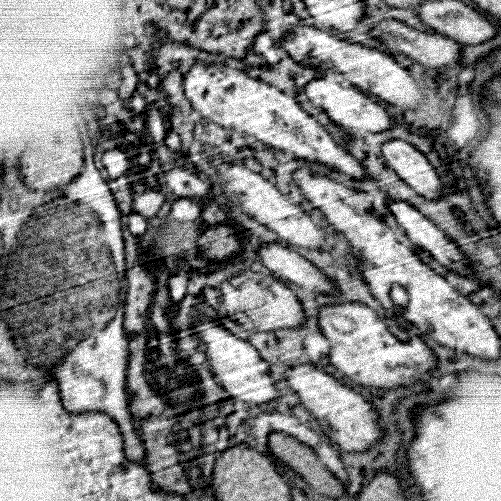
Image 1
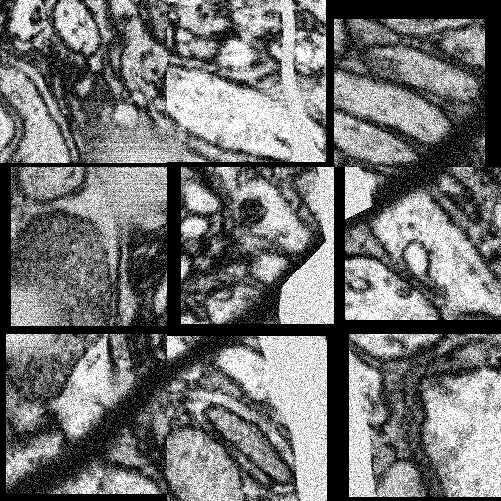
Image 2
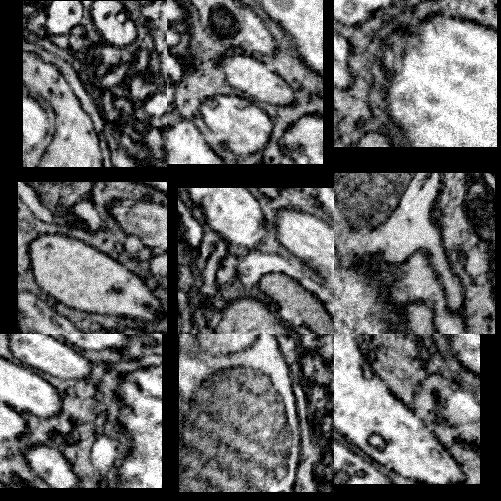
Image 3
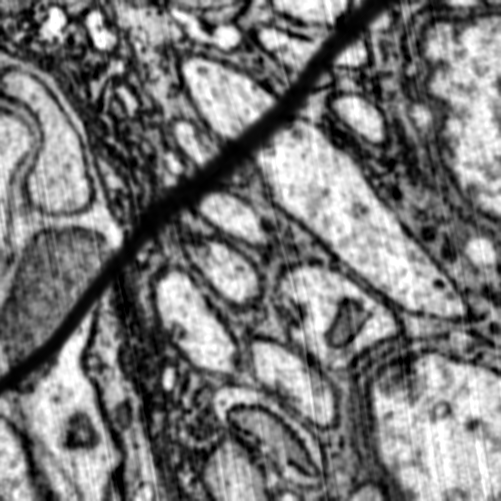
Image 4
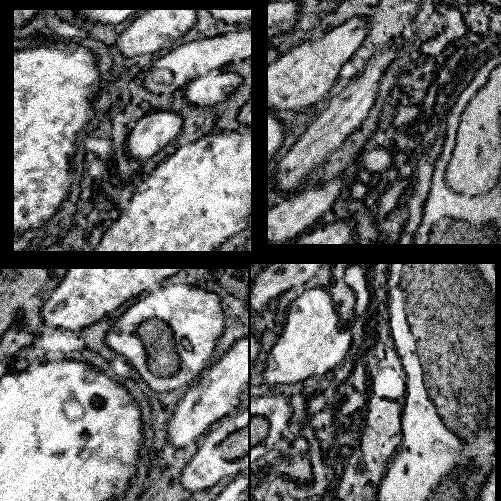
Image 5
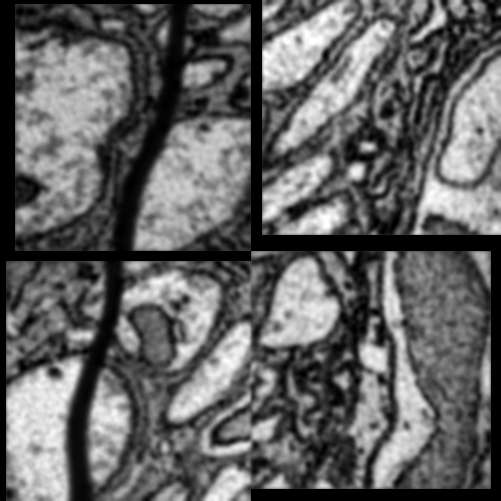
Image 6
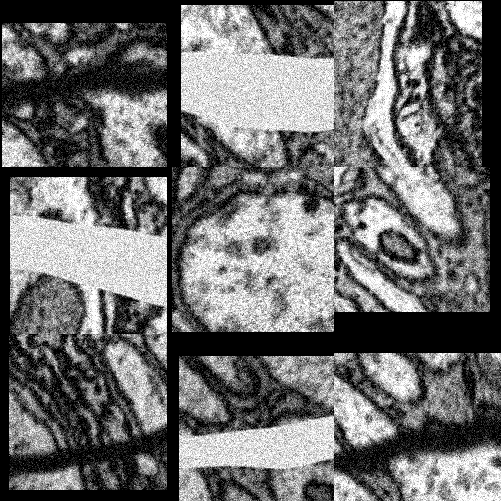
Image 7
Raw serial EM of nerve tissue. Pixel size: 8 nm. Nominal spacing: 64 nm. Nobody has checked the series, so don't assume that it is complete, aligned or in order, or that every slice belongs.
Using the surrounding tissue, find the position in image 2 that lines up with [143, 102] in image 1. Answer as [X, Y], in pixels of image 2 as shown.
[131, 113]

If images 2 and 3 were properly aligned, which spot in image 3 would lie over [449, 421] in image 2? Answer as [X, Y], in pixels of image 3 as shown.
[426, 85]

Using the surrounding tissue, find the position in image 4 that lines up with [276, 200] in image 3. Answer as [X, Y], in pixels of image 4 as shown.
[258, 337]

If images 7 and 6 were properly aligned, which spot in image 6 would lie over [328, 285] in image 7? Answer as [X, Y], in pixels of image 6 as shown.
[42, 457]

